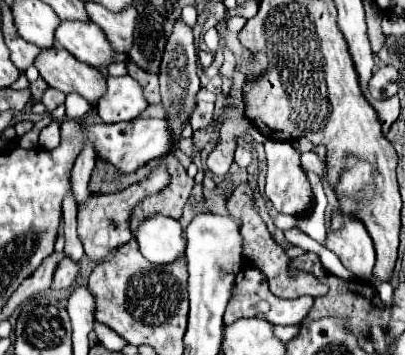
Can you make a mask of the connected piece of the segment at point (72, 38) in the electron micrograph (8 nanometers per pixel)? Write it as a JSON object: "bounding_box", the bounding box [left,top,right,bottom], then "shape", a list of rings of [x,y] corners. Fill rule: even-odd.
{"bounding_box":[55,20,115,66],"shape":[[[65,20],[55,30],[55,40],[59,46],[69,50],[77,60],[87,62],[91,66],[109,64],[115,52],[107,44],[103,30],[95,22],[81,20]]]}

